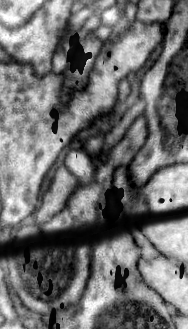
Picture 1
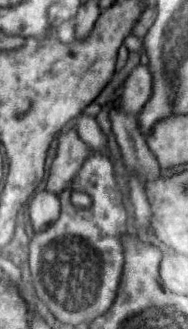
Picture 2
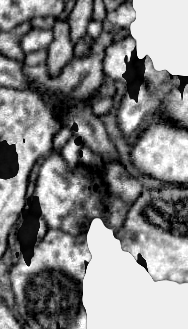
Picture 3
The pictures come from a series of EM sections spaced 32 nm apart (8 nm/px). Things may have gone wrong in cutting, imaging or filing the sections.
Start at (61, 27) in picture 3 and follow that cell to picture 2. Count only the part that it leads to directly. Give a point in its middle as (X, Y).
(67, 32)

